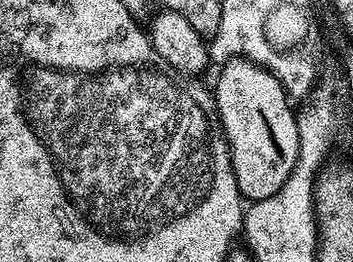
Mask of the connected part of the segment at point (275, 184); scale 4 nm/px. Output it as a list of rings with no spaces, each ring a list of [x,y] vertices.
[[[232,58],[222,65],[215,80],[215,108],[231,147],[229,163],[244,201],[264,200],[281,186],[293,170],[299,153],[299,121],[291,109],[283,84],[267,68],[251,60]]]

